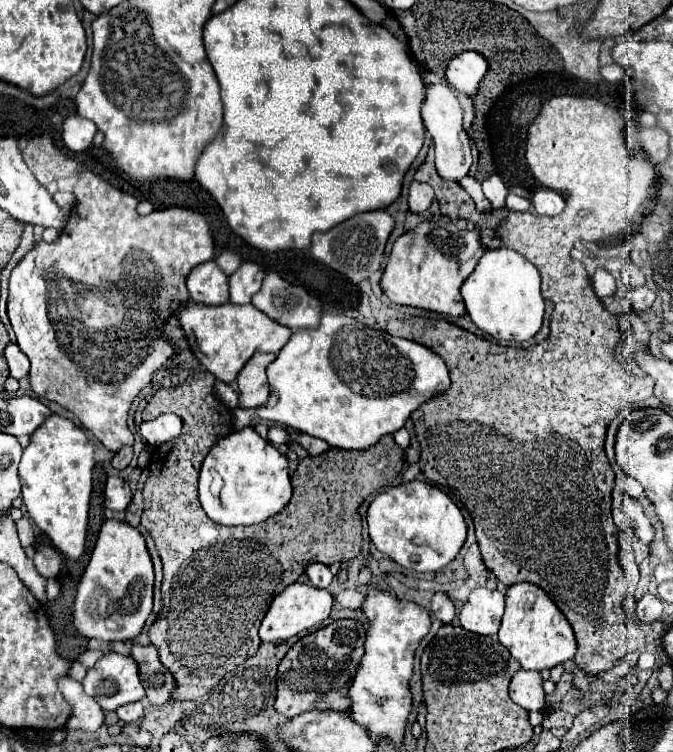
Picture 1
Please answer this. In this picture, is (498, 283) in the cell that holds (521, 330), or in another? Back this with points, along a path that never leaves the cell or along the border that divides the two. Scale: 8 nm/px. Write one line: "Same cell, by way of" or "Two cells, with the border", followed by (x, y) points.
Same cell, by way of (511, 312)

